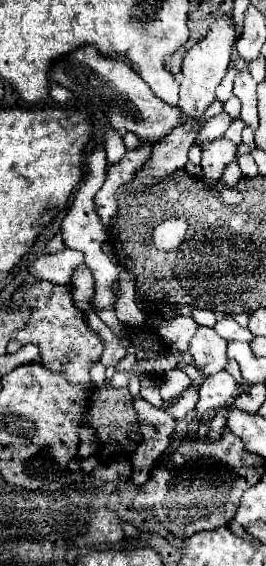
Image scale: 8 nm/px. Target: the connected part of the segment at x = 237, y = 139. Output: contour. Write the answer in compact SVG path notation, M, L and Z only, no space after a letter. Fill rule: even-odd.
M241 119L233 121L228 130L225 132L225 136L232 140L236 145L242 142L241 134L245 126L245 123Z

